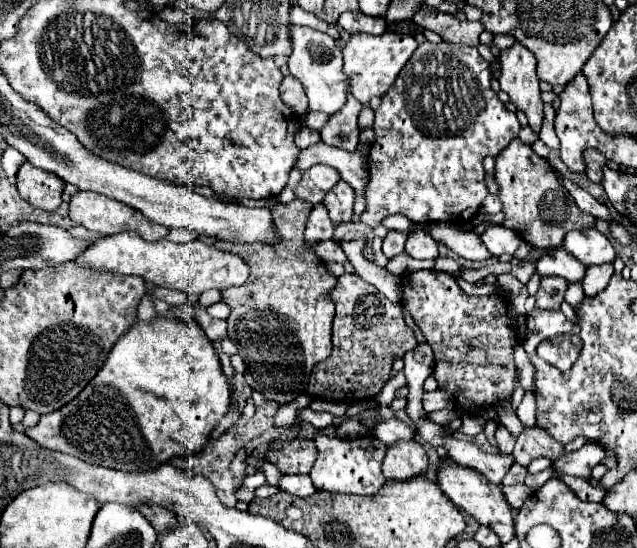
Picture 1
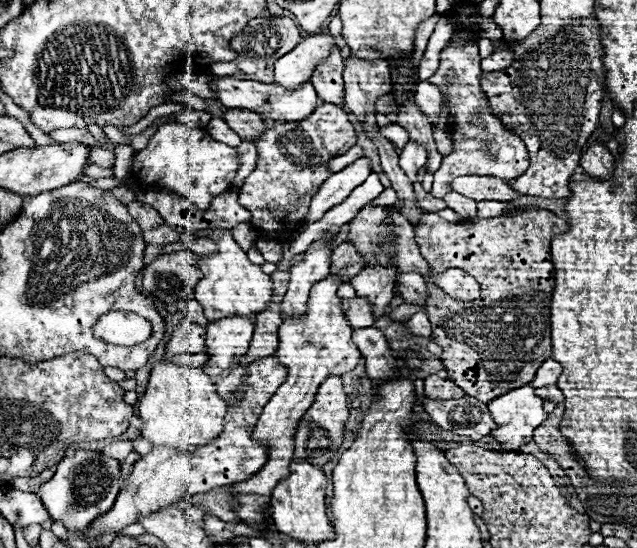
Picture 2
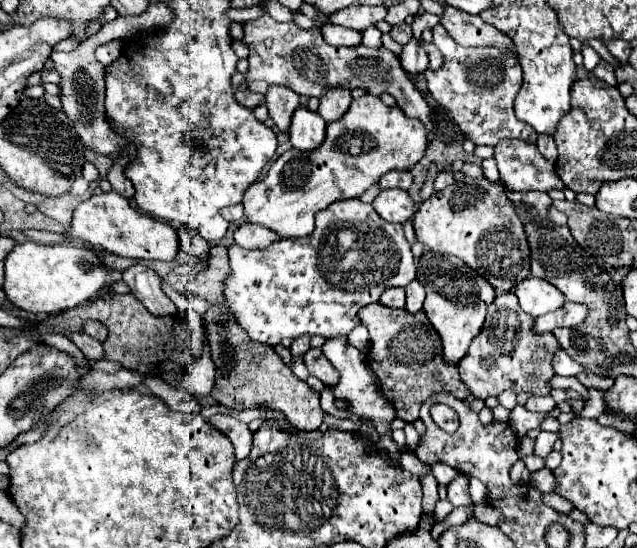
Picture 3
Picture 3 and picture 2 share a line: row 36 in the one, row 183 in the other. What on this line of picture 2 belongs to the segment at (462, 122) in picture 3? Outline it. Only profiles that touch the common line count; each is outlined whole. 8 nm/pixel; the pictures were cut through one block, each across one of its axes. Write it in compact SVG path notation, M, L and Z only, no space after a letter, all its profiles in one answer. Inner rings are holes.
M448 44L440 52L440 68L432 78L428 78L430 84L436 84L440 92L444 94L452 120L448 134L452 138L452 152L444 156L442 166L438 172L434 172L434 186L432 194L438 198L444 198L448 192L452 192L450 184L456 176L498 176L498 178L518 178L528 168L528 150L524 146L524 140L520 136L514 136L498 116L494 116L488 98L484 90L480 88L480 54L476 44Z

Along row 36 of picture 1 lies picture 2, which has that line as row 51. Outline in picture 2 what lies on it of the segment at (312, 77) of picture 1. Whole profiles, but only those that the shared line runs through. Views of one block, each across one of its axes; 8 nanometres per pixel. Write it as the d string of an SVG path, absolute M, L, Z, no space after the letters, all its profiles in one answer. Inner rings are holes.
M330 32L306 36L292 52L276 62L274 82L288 90L296 90L304 82L310 82L314 70L330 56L334 44L336 38Z

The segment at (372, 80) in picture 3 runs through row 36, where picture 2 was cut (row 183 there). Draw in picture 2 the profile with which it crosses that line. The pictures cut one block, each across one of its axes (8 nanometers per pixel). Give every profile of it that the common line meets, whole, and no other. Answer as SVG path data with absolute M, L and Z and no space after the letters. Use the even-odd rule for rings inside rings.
M322 104L318 106L306 120L300 122L286 122L276 124L274 128L266 130L258 142L258 160L254 172L244 180L238 202L250 210L252 218L248 224L258 230L266 240L274 242L288 242L288 238L294 234L310 210L310 200L320 190L324 180L332 174L328 170L328 162L348 152L356 144L356 132L352 122L348 120L348 114L334 106L334 104ZM310 170L310 172L302 172ZM262 222L280 222L280 224L262 224Z

